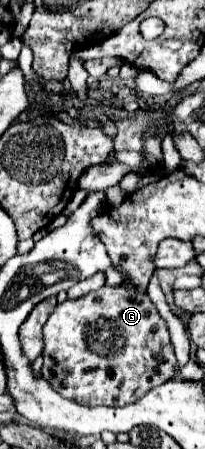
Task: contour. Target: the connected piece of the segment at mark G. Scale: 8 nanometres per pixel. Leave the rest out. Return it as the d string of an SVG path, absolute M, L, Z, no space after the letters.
M101 287L89 291L77 299L65 299L55 307L51 317L43 327L45 351L43 351L43 379L65 399L81 405L111 405L123 407L137 403L147 391L175 377L175 353L169 341L167 323L151 303L147 295L137 295L137 291L125 291L123 287Z

